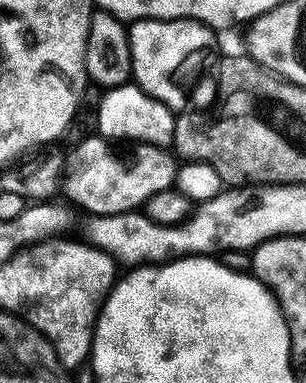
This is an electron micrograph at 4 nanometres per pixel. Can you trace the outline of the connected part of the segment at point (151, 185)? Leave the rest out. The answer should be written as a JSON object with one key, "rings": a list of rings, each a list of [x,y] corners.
{"rings":[[[94,138],[83,139],[66,152],[61,184],[62,194],[67,194],[88,216],[125,215],[142,208],[153,193],[172,190],[177,159],[168,148],[136,143],[122,159],[108,140]]]}

